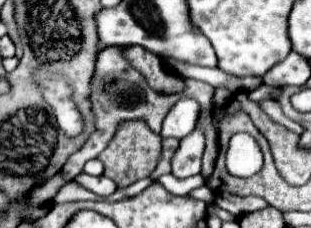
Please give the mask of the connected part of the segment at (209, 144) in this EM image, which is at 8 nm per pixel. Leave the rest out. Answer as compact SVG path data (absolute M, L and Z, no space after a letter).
M108 47L108 49L104 49L104 51L100 53L100 57L98 57L96 73L98 73L98 75L108 73L108 75L114 77L114 83L112 83L112 87L108 89L108 93L100 93L100 91L96 89L96 83L92 81L92 105L94 105L94 113L96 113L98 131L92 133L92 137L84 143L84 147L82 147L78 153L74 153L54 177L46 179L42 185L34 187L34 189L28 193L28 199L26 199L28 205L32 205L32 201L34 201L34 205L50 203L52 197L54 197L54 193L64 185L64 181L72 181L76 175L80 175L82 169L84 169L84 163L96 158L107 147L114 133L116 133L118 123L142 119L153 132L159 134L162 122L167 113L176 102L182 99L182 97L194 97L196 101L202 103L200 107L202 107L202 115L204 115L204 119L206 119L206 121L204 121L204 129L206 129L206 151L204 151L204 157L202 157L202 177L210 177L210 175L212 175L214 161L216 161L216 155L218 155L218 135L216 135L216 131L214 131L214 127L212 127L212 123L210 123L212 117L206 117L206 115L208 115L208 109L210 109L210 99L212 99L212 95L214 95L214 87L212 87L212 85L208 85L208 83L204 83L204 81L196 81L196 79L184 79L184 83L186 83L184 91L180 91L180 93L170 93L170 95L156 93L154 89L148 87L144 75L142 75L140 71L136 71L136 69L128 63L128 59L124 57L124 49L122 49L122 47Z

